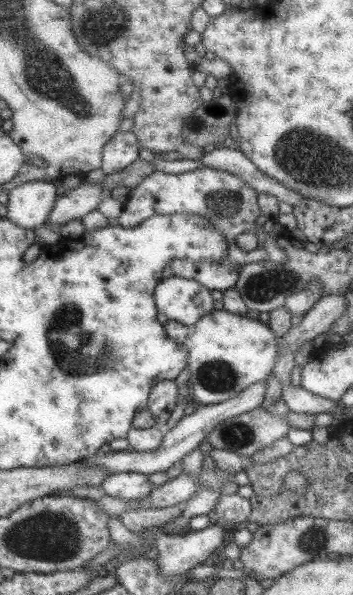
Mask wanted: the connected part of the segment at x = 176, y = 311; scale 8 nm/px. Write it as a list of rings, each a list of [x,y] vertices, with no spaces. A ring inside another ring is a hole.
[[[171,276],[160,279],[153,291],[156,310],[168,319],[189,328],[213,311],[210,290],[195,279]]]

